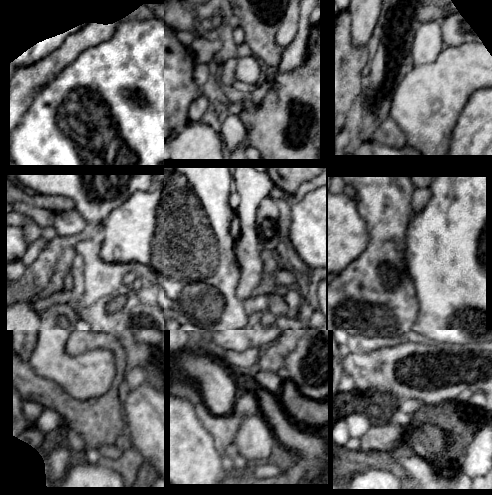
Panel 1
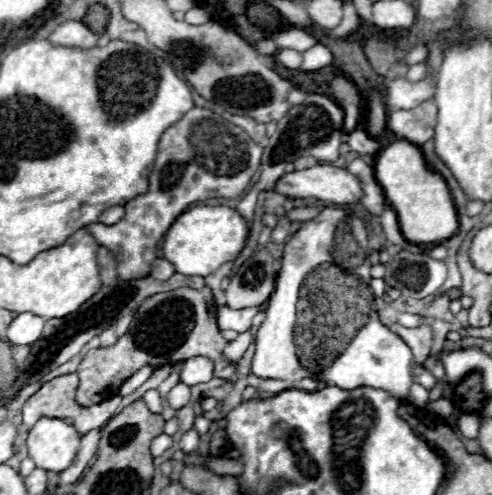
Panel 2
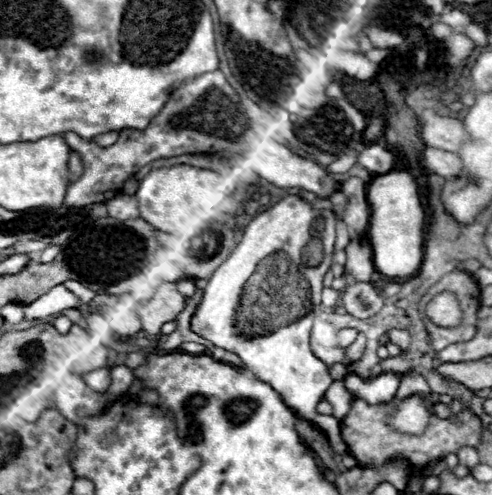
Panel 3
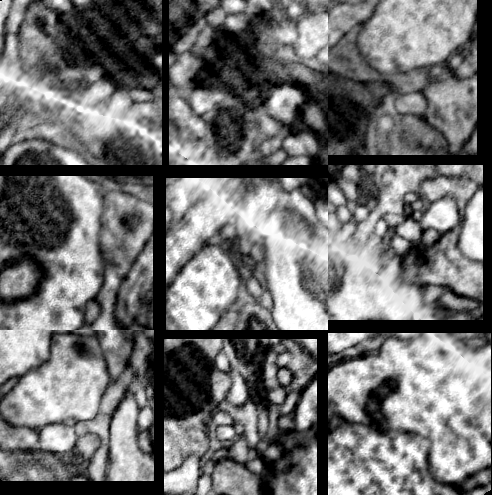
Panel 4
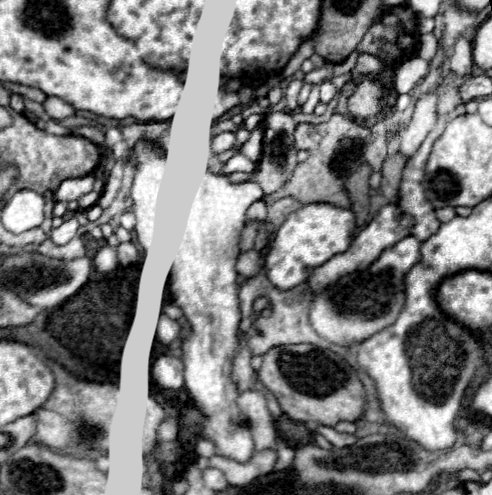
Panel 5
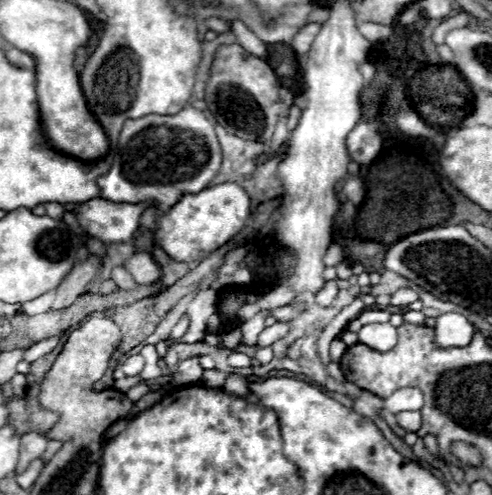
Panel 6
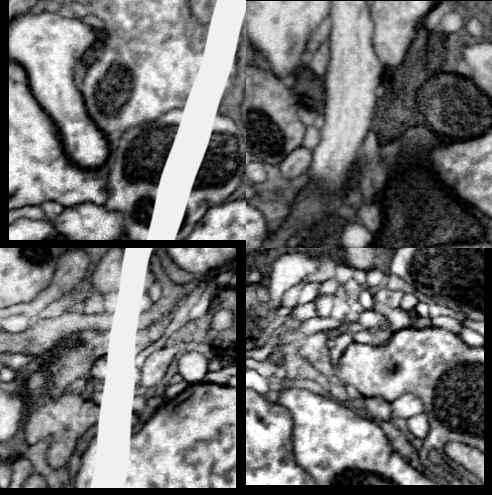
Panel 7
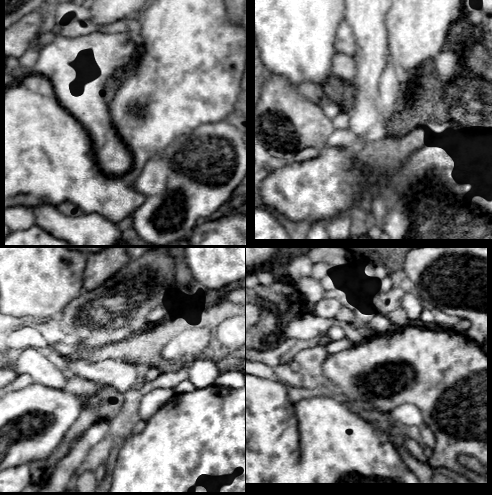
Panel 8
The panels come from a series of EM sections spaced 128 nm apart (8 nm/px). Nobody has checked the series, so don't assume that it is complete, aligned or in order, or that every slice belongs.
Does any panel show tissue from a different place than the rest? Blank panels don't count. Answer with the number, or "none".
none

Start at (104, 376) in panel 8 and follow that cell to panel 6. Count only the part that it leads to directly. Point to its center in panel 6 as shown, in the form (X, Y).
(133, 366)

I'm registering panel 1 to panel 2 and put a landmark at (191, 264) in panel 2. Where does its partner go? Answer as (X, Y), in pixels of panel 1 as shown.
(320, 201)

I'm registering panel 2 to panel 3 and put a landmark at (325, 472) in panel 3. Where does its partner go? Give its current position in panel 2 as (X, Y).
(449, 448)

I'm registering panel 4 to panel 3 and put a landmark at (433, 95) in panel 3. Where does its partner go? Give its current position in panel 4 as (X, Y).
(258, 29)

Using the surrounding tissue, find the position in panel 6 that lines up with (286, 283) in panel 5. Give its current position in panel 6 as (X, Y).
(224, 192)

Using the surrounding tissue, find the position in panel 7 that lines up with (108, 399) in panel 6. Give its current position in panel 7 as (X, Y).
(88, 405)

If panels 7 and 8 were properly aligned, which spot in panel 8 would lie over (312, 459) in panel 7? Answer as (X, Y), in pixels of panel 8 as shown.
(315, 461)

